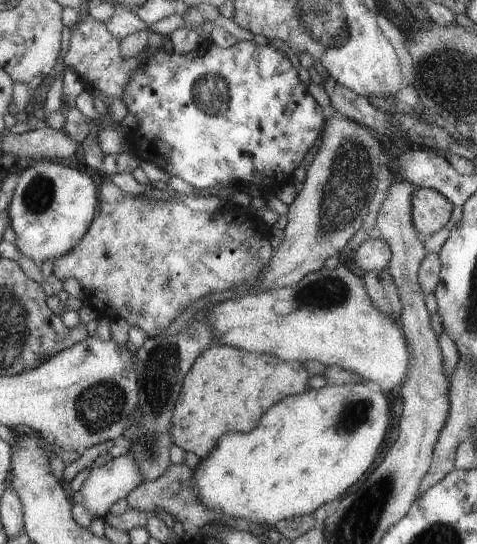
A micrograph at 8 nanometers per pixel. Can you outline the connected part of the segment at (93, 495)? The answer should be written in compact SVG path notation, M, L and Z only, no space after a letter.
M128 455L111 458L105 465L88 471L81 487L82 505L92 518L104 518L111 507L145 482Z

